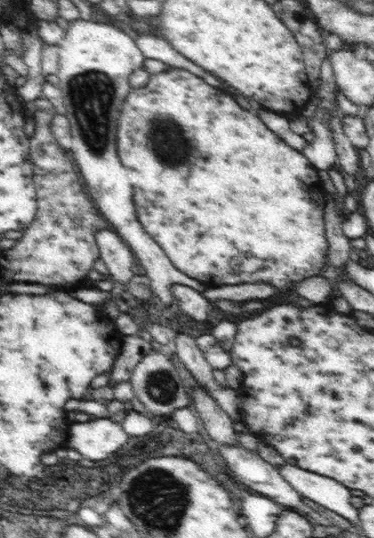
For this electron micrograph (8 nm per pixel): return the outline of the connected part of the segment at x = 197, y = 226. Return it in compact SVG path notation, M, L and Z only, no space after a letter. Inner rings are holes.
M167 69L163 73L151 74L149 83L140 89L132 88L120 107L119 127L117 127L117 153L121 157L121 163L129 171L129 179L133 185L133 203L137 207L137 217L143 225L143 229L156 241L166 256L173 262L173 265L185 273L186 276L213 283L213 285L237 285L237 283L257 283L257 279L263 279L265 283L275 285L279 291L291 293L297 283L306 280L307 277L319 276L326 262L325 253L328 250L327 238L324 226L323 203L324 185L317 174L316 167L304 156L304 154L293 147L283 143L273 131L265 127L257 115L245 111L239 107L239 103L229 97L227 93L207 85L203 79L195 77L193 73L185 69ZM213 209L219 209L219 223L213 219Z

